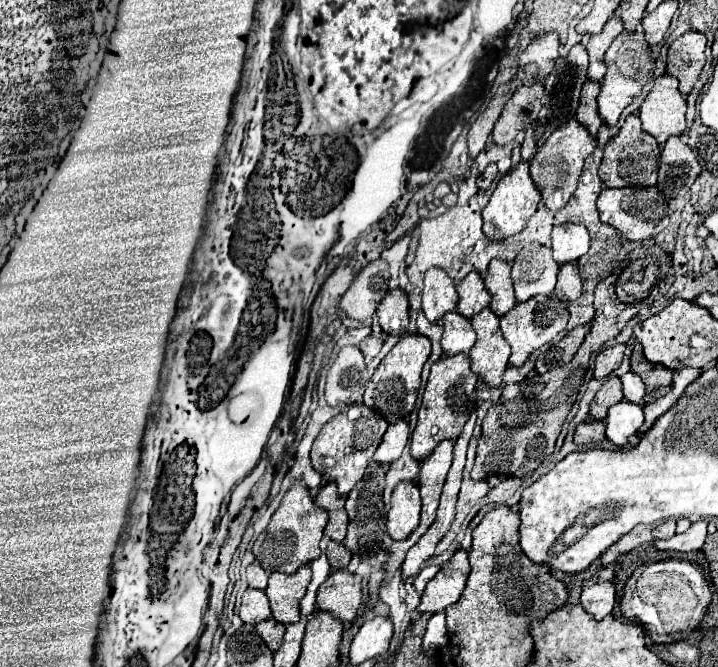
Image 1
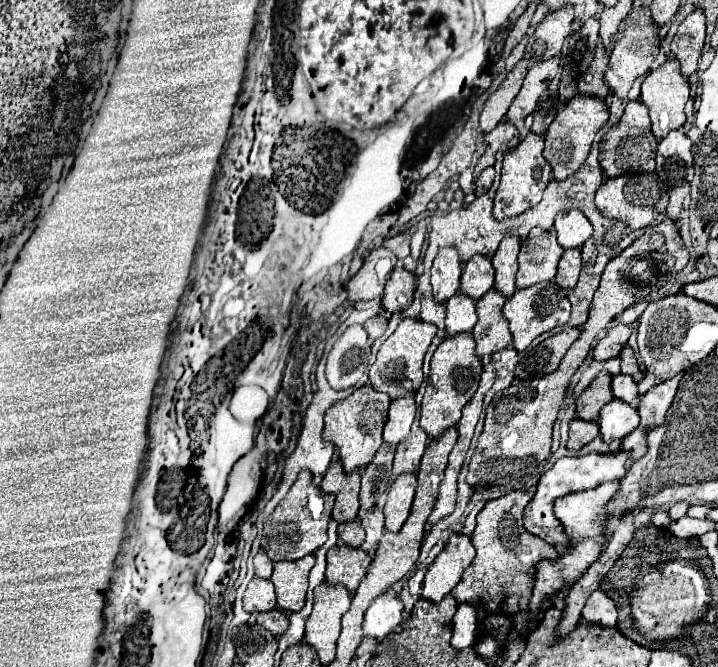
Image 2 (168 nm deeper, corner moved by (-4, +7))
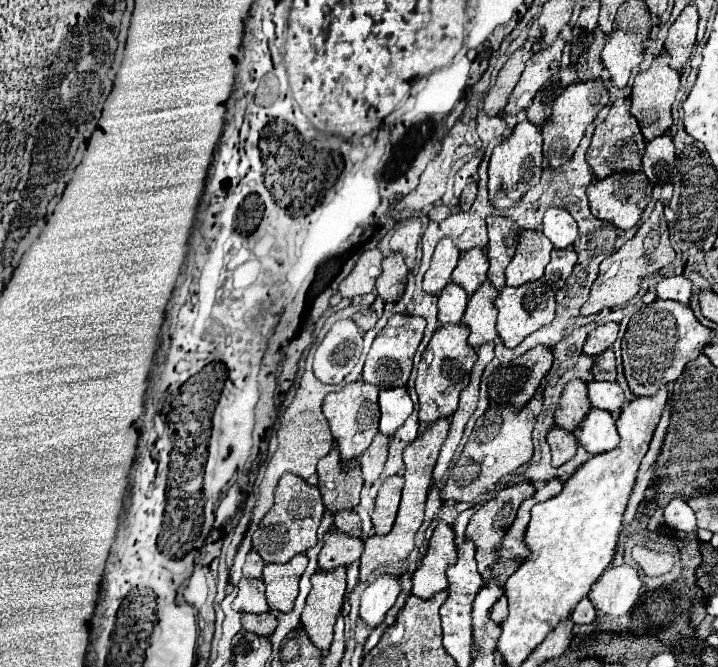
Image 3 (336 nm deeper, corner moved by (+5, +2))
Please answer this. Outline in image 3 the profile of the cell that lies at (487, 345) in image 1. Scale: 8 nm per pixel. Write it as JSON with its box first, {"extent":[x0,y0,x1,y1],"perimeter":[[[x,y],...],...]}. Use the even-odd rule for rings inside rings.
{"extent":[463,282,499,348],"perimeter":[[[483,282],[467,302],[463,324],[471,330],[469,344],[473,348],[479,348],[481,344],[497,338],[497,310],[493,306],[497,294],[499,292],[491,286],[491,282]]]}

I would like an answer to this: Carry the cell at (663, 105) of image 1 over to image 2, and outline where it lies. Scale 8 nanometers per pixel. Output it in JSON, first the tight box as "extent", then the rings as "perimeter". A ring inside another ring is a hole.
{"extent":[640,59,688,141],"perimeter":[[[676,59],[666,61],[664,65],[660,65],[656,71],[650,71],[648,77],[642,83],[642,93],[640,93],[640,101],[650,109],[650,119],[652,119],[652,133],[658,141],[662,141],[670,131],[680,129],[686,121],[684,115],[684,105],[688,101],[688,81],[680,75],[680,63]]]}

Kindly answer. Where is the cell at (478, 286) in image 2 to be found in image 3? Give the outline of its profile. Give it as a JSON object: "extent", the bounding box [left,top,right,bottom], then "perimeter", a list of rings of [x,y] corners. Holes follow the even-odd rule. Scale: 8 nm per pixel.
{"extent":[451,248,489,296],"perimeter":[[[471,248],[471,250],[461,254],[459,264],[453,270],[451,280],[455,284],[463,286],[465,292],[471,296],[477,290],[477,286],[483,280],[487,280],[487,268],[489,268],[489,262],[487,262],[485,250],[483,248]]]}

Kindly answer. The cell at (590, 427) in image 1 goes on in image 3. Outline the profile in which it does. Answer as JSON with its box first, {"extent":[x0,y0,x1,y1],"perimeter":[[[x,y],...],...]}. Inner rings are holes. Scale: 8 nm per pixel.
{"extent":[547,428,577,468],"perimeter":[[[553,428],[547,434],[547,444],[551,446],[551,464],[555,468],[559,468],[561,464],[565,464],[569,458],[573,458],[575,450],[577,450],[575,436],[571,432],[559,430],[559,428]]]}

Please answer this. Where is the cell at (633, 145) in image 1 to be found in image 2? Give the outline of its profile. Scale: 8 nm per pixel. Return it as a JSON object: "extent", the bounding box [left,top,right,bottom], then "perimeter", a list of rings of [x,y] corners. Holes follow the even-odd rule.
{"extent":[600,101,656,177],"perimeter":[[[628,101],[622,119],[610,127],[610,131],[600,141],[600,165],[608,177],[628,175],[628,173],[648,173],[656,169],[656,139],[650,129],[648,107],[640,101]]]}

